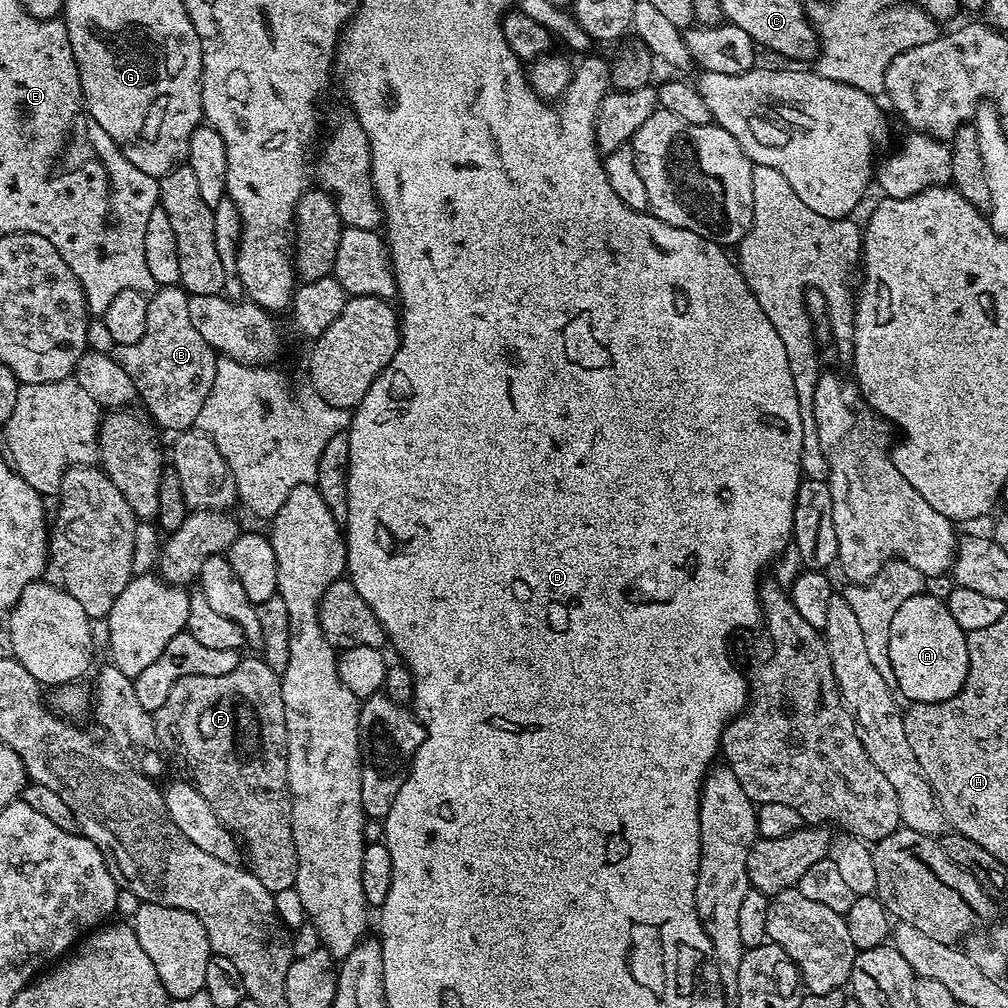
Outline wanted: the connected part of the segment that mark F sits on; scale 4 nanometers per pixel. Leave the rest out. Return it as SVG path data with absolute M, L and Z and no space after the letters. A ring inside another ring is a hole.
M263 658L256 660L241 659L230 674L218 674L217 676L187 676L178 682L166 694L166 702L162 702L160 709L154 713L156 722L156 736L160 739L161 749L169 748L170 751L180 751L184 755L184 764L188 767L191 783L210 802L210 810L219 820L225 824L232 833L242 841L243 851L248 852L247 867L256 875L258 882L266 886L273 894L278 890L290 890L296 887L296 875L298 874L298 854L294 846L294 834L292 833L292 795L288 792L288 735L286 734L286 710L282 702L282 686L280 685L281 673L270 670Z

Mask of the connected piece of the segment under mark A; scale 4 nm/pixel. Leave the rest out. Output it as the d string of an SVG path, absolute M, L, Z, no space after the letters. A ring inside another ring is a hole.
M921 594L902 602L898 606L898 614L894 614L894 622L890 622L890 638L888 653L892 667L891 679L894 688L912 704L933 704L954 698L962 690L968 673L968 638L966 633L954 622L947 603L936 596Z

